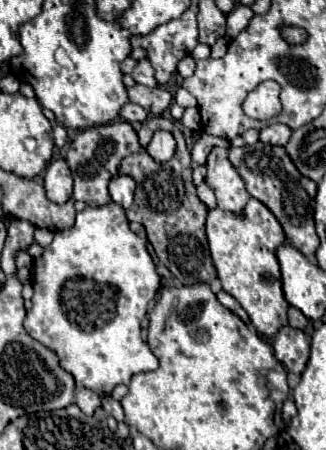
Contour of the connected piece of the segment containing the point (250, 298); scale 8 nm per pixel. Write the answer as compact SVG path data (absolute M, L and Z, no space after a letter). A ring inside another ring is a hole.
M251 198L243 208L243 218L227 210L213 208L207 214L207 240L223 290L241 304L257 332L273 338L287 326L289 308L281 292L281 272L277 260L277 248L285 246L287 238L277 218L255 198Z

